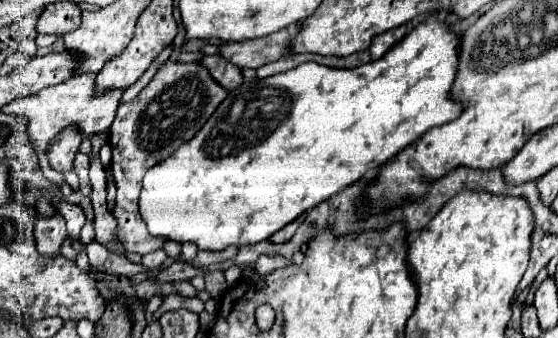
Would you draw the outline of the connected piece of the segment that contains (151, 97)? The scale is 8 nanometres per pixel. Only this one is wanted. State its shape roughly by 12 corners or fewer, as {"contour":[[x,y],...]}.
{"contour":[[166,61],[110,127],[126,251],[164,245],[138,211],[144,173],[210,119],[226,91]]}

